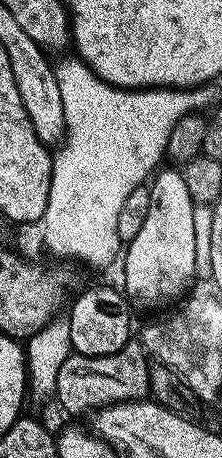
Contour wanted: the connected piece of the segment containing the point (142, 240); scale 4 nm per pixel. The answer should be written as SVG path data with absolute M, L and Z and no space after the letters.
M172 171L176 172L155 173L150 184L152 197L146 222L142 222L142 230L127 241L122 256L123 291L133 305L141 304L144 308L156 308L170 303L175 296L183 297L189 291L188 283L193 283L195 277L194 212L197 205L192 203L190 190L186 190L183 171Z

